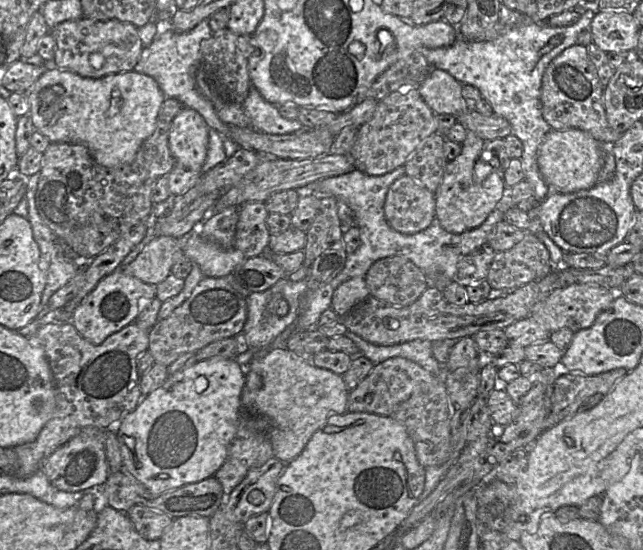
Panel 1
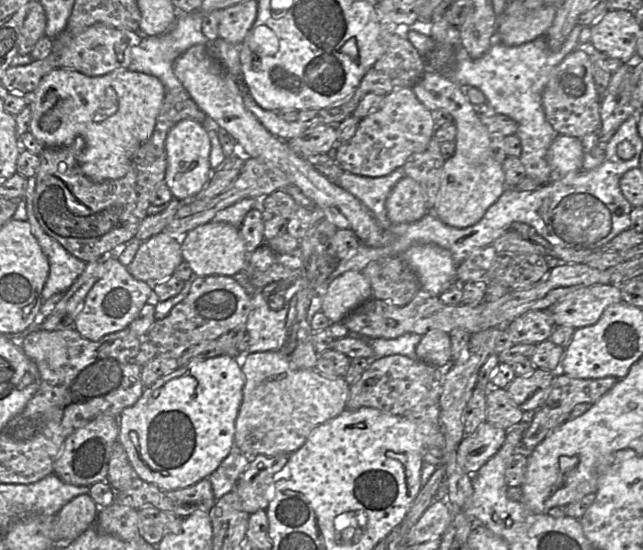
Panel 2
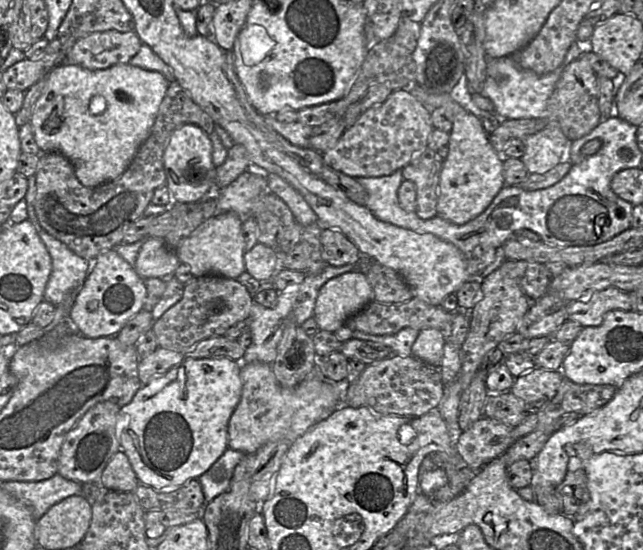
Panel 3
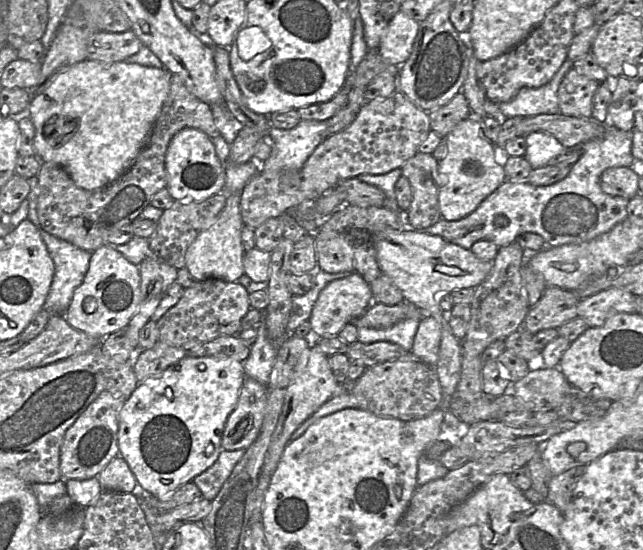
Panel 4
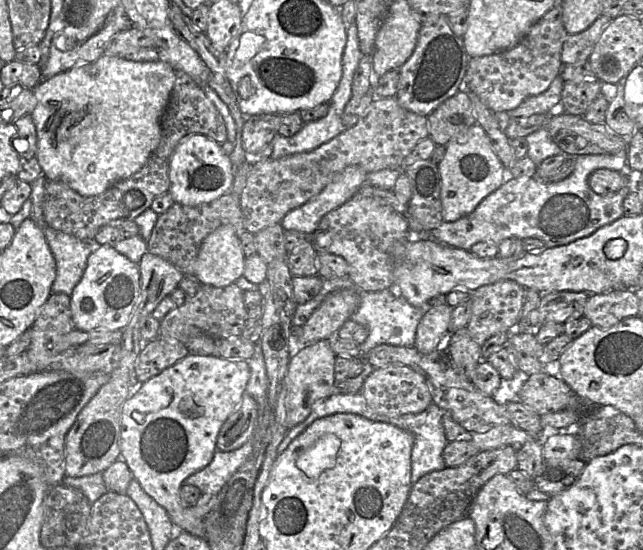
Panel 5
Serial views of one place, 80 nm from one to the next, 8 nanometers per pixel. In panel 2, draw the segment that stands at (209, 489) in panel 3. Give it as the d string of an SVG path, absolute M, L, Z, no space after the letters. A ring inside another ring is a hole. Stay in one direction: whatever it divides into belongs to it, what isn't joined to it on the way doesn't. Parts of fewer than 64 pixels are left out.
M232 450L219 467L208 477L216 500L235 489L236 484L247 469L250 458Z

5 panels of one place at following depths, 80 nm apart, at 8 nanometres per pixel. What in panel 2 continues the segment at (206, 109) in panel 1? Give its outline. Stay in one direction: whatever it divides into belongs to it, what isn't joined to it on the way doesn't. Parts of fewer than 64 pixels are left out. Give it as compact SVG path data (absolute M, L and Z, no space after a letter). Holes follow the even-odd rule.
M199 10L191 13L179 13L174 26L157 36L143 37L141 43L132 51L132 58L127 69L157 77L167 90L185 90L173 71L174 61L190 47L210 41L202 32L203 14Z

